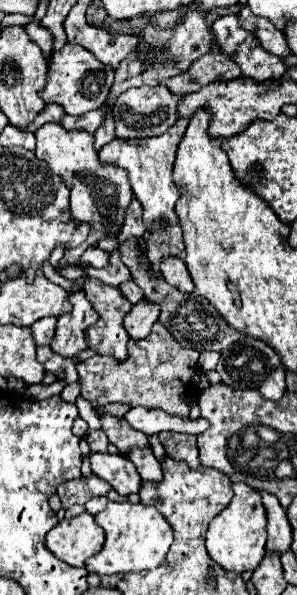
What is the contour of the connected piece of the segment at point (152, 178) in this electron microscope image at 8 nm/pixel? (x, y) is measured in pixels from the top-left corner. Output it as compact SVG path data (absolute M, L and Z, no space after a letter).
M179 118L165 134L155 136L151 140L135 140L131 144L131 140L111 140L109 144L105 144L99 150L99 162L103 164L113 164L113 166L121 166L129 172L129 180L131 180L131 188L133 188L133 196L141 202L143 206L143 222L147 226L149 232L159 228L159 222L165 220L169 224L177 222L177 214L175 214L175 202L179 200L179 190L173 184L171 172L173 172L173 162L175 162L175 152L177 146L187 130L189 120L187 118Z

